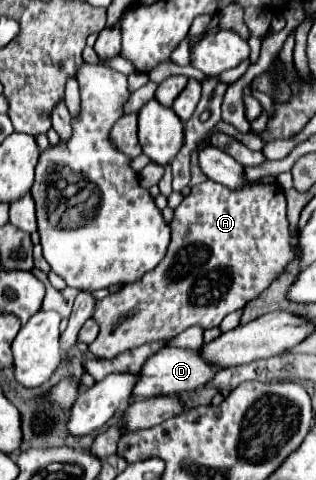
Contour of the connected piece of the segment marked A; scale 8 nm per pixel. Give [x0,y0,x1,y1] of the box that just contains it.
[89,180,293,358]

